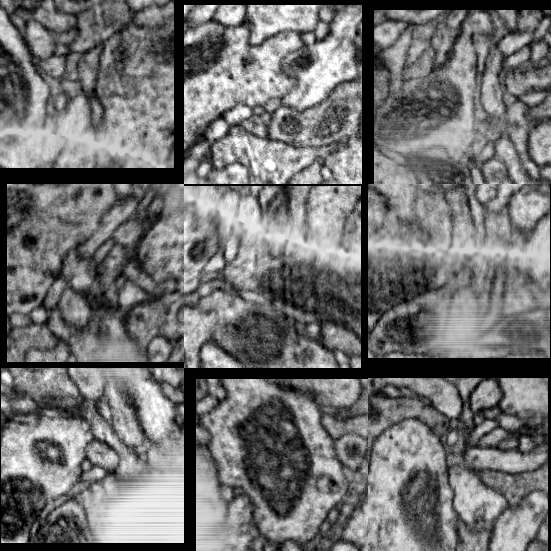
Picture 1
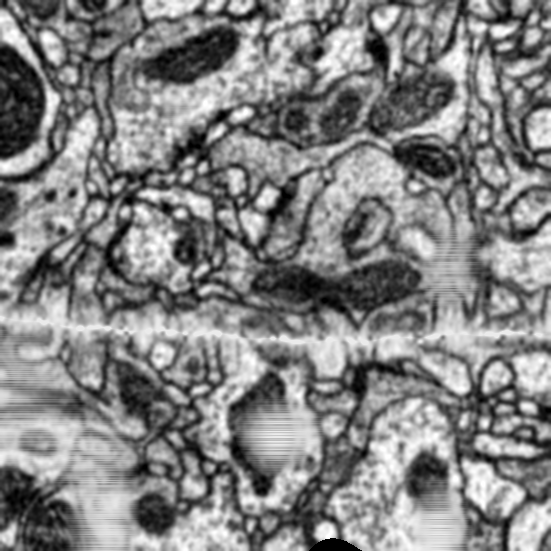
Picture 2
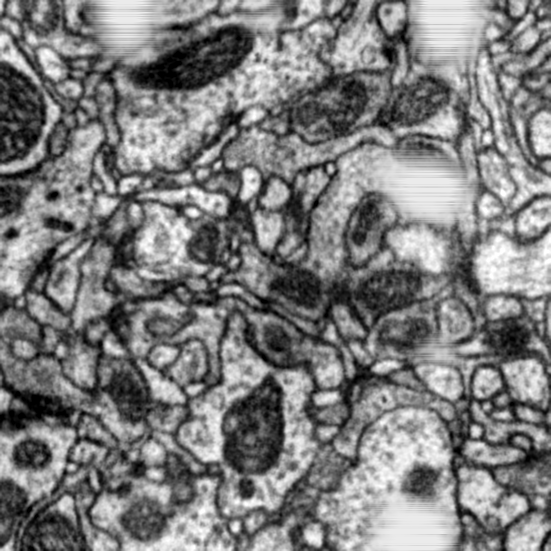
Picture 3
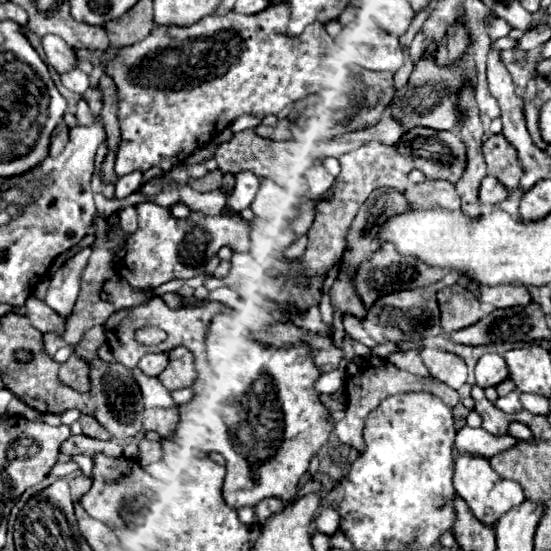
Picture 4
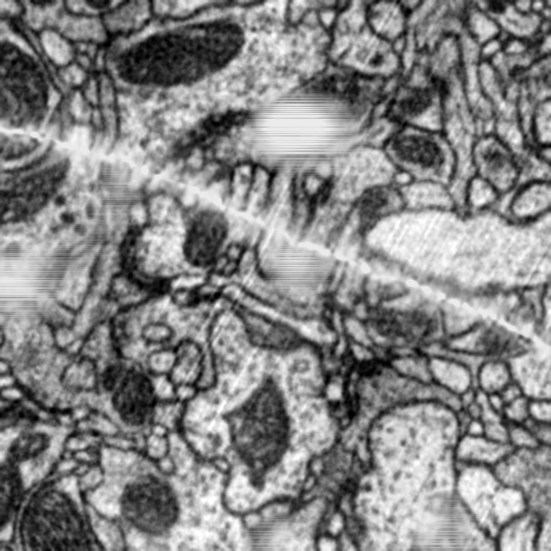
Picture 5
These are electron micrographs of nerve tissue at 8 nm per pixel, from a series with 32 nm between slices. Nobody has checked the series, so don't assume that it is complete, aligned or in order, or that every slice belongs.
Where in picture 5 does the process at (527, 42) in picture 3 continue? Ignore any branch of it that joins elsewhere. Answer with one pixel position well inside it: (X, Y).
(515, 47)

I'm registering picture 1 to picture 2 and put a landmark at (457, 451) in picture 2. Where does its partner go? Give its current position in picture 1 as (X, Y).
(446, 466)

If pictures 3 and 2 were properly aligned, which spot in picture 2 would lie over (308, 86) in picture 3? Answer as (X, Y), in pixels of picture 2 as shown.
(296, 88)

